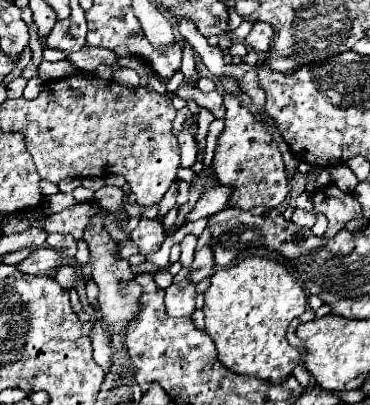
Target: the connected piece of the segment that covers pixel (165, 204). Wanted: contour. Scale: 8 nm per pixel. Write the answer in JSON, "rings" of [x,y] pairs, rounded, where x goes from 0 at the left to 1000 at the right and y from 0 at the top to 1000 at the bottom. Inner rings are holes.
{"rings":[[[470,447],[459,457],[459,467],[449,472],[449,481],[432,496],[432,531],[449,531],[470,506],[476,506],[476,486],[481,486],[481,447]]]}

